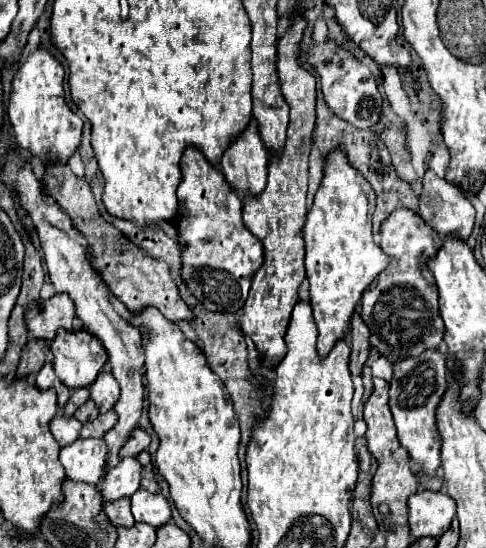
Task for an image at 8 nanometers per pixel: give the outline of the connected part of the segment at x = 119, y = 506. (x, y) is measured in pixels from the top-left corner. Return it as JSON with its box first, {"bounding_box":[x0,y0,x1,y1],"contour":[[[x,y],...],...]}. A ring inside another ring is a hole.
{"bounding_box":[104,498,134,526],"contour":[[[130,498],[104,502],[104,512],[114,526],[132,526],[134,524],[134,516],[130,512]]]}

